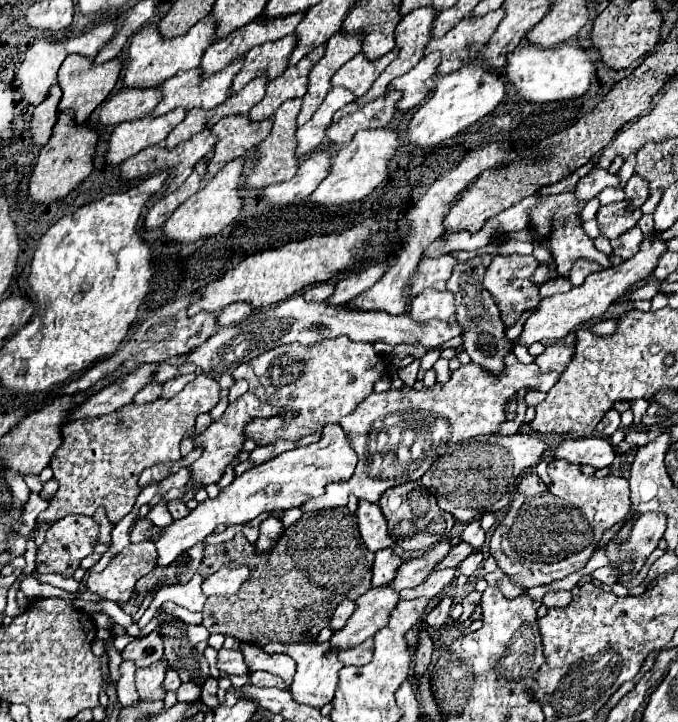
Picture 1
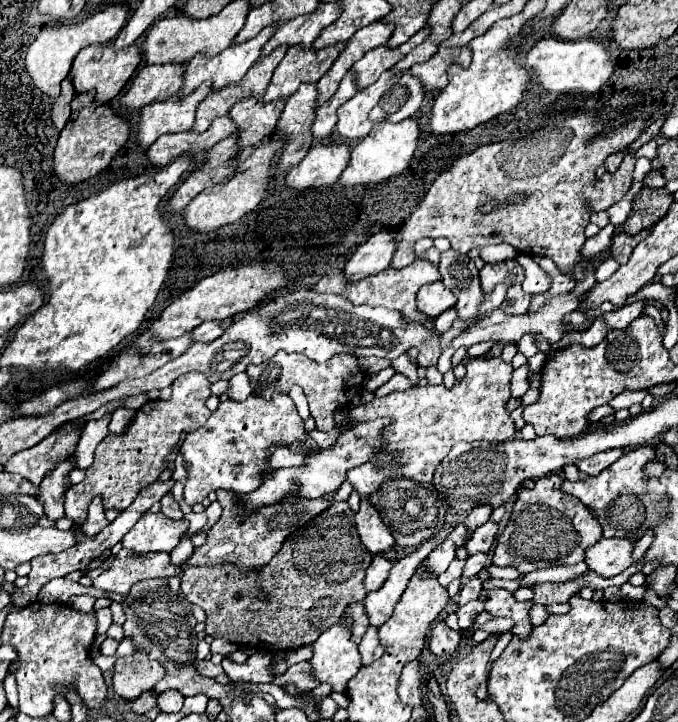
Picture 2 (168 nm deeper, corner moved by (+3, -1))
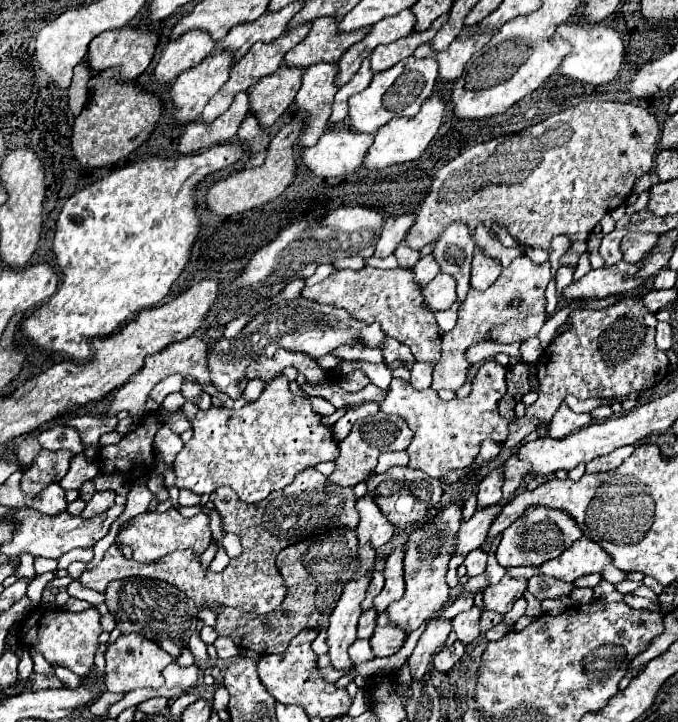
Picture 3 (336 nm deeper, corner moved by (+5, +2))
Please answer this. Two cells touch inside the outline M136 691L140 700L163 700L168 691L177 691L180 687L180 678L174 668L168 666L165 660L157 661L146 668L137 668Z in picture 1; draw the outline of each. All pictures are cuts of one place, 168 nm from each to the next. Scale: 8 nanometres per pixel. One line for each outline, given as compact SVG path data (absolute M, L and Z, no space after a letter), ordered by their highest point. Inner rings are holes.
M165 660L157 661L146 668L137 668L136 671L136 691L140 695L140 700L156 701L163 700L166 695L162 687L162 682L168 672Z
M168 668L166 678L164 678L164 682L162 682L164 692L177 691L178 687L180 687L180 684L181 682L180 678L178 678L178 672L174 671L174 668Z

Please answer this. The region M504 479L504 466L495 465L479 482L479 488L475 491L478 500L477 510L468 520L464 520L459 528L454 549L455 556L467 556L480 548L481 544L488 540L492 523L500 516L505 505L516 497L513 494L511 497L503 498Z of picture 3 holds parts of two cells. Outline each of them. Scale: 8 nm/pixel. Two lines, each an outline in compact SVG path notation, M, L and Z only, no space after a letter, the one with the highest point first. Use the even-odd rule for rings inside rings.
M493 466L487 476L479 482L479 488L475 491L478 500L477 510L502 501L504 479L504 466Z
M515 494L508 498L502 498L502 501L499 501L496 505L475 510L473 516L464 520L458 531L454 555L467 556L475 549L480 548L481 544L488 540L492 523L497 520L505 505L508 505L514 497L516 497Z

